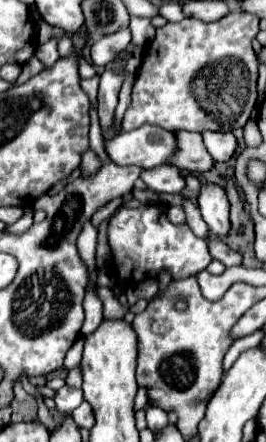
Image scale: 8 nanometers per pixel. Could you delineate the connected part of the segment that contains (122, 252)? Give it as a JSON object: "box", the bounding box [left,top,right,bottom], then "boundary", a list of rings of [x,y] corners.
{"box":[109,205,211,281],"boundary":[[[141,205],[135,209],[123,207],[109,221],[109,245],[113,251],[113,265],[119,279],[143,281],[157,277],[161,269],[169,269],[173,281],[185,279],[203,271],[211,263],[207,241],[193,235],[187,225],[173,225],[165,217],[165,205]]]}

